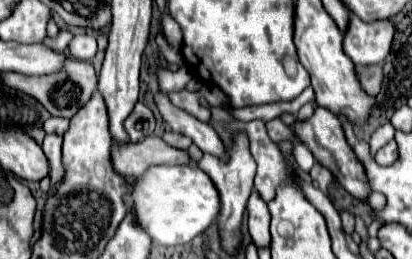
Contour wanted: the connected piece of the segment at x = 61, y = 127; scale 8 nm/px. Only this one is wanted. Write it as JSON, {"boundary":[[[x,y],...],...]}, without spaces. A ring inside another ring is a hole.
{"boundary":[[[48,118],[42,124],[42,128],[46,134],[64,134],[68,128],[68,120],[66,118]]]}

